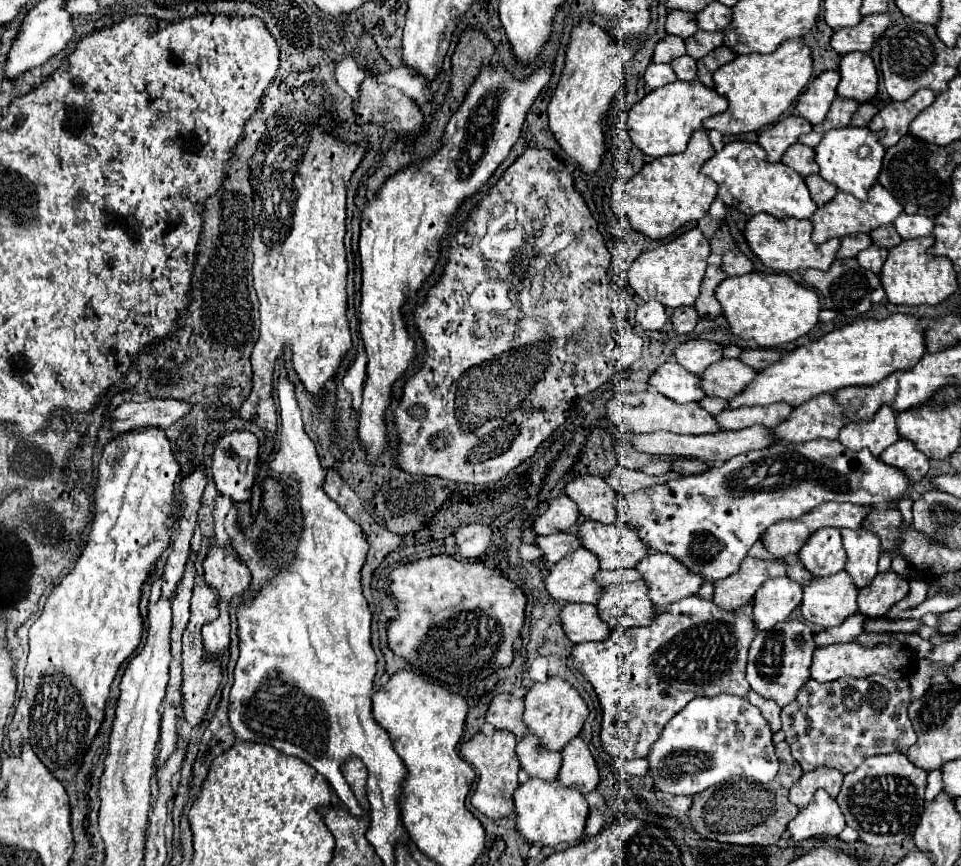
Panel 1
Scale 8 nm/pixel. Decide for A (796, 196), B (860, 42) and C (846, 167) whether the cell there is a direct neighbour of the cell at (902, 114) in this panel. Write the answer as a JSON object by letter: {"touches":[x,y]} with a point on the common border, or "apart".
{"A":"apart","B":"apart","C":{"touches":[881,144]}}

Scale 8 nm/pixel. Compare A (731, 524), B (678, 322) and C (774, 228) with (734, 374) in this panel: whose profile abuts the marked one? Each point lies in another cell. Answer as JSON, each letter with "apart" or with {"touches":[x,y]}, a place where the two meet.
{"A":"apart","B":"apart","C":"apart"}

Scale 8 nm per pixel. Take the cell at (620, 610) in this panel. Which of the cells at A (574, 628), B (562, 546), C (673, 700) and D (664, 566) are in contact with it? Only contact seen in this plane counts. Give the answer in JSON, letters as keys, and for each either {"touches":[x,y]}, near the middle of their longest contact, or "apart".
{"A":{"touches":[601,618]},"B":"apart","C":{"touches":[635,626]},"D":{"touches":[648,595]}}

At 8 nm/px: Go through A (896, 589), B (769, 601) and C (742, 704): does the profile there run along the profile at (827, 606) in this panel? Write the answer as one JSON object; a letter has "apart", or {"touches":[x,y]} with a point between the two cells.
{"A":{"touches":[856,601]},"B":{"touches":[801,596]},"C":"apart"}

